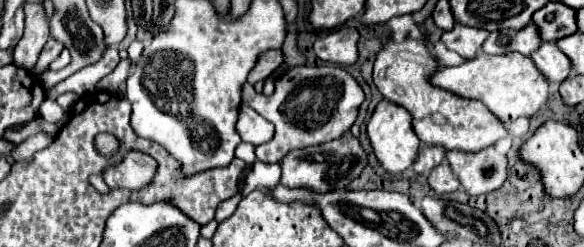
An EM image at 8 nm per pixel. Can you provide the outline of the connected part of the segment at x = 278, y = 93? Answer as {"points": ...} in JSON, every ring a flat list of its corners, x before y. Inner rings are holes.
{"points":[[332,64,290,68,276,78,276,90,272,96,257,93,248,82,242,87,242,103,254,108,276,128,270,142,256,146,256,158,262,162,280,162,280,158,284,158,288,150,316,146,340,138,354,124,362,102,364,92,360,84,344,68],[304,86,310,86,310,90,300,92,304,90]]}

